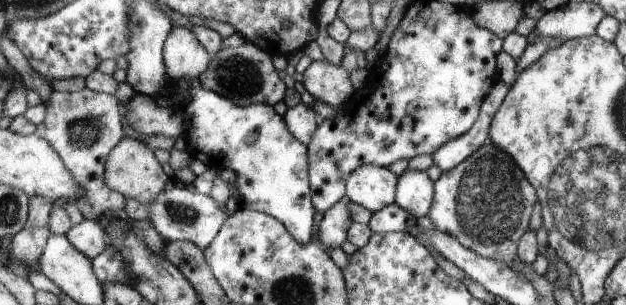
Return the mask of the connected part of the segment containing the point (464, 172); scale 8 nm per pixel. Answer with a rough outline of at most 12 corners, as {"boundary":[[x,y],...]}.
{"boundary":[[489,141],[434,182],[429,218],[461,246],[518,258],[538,193]]}

